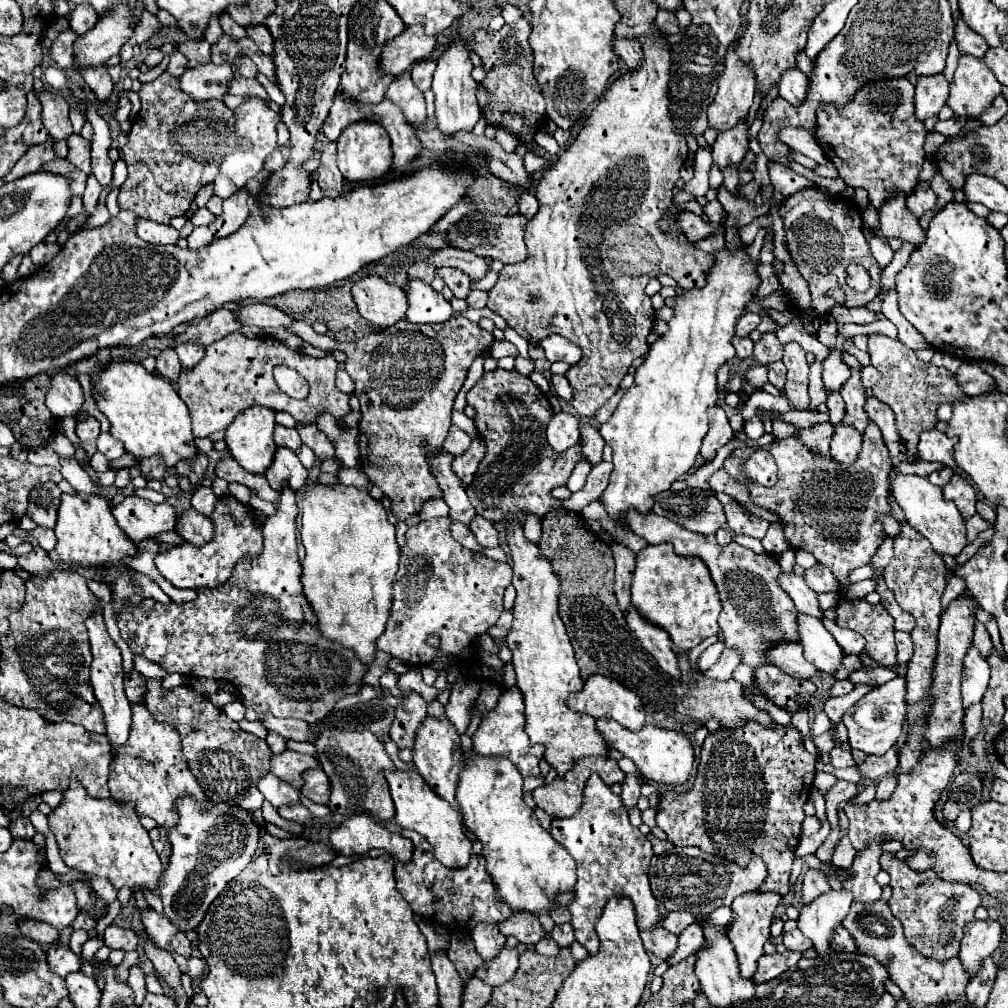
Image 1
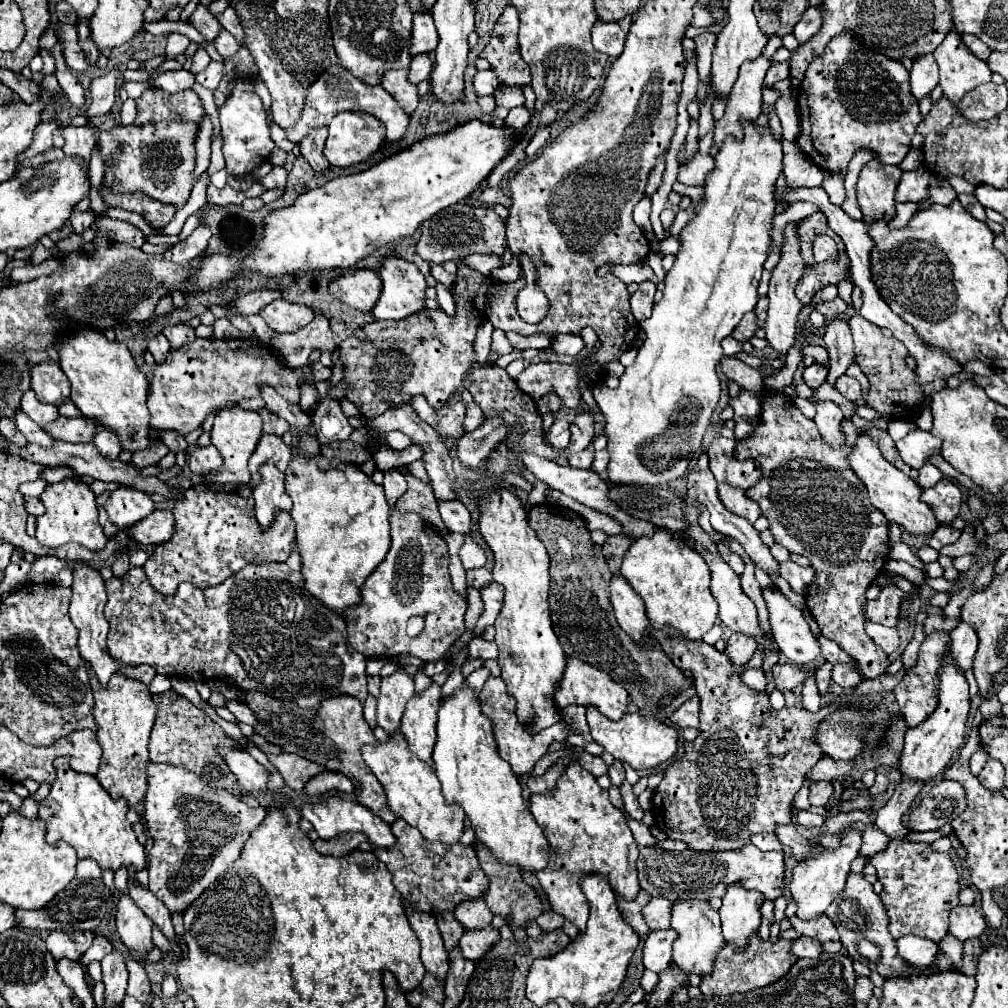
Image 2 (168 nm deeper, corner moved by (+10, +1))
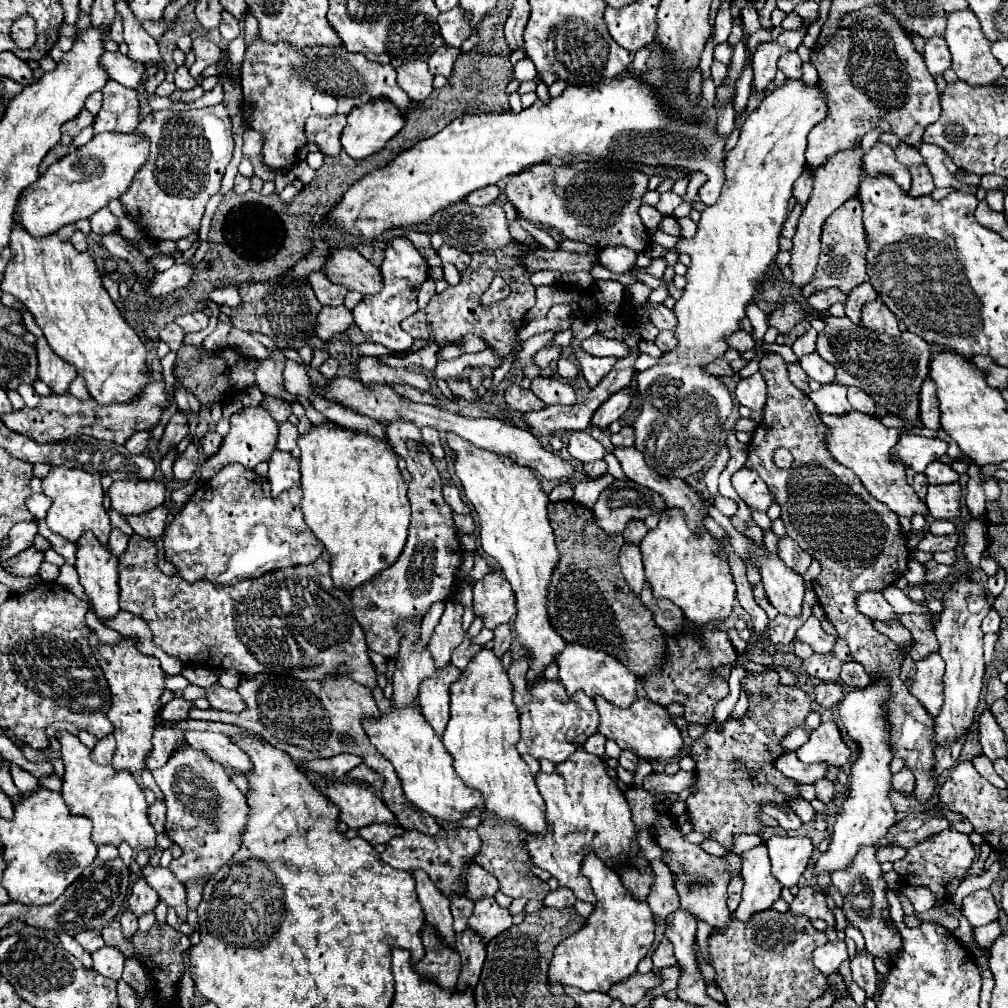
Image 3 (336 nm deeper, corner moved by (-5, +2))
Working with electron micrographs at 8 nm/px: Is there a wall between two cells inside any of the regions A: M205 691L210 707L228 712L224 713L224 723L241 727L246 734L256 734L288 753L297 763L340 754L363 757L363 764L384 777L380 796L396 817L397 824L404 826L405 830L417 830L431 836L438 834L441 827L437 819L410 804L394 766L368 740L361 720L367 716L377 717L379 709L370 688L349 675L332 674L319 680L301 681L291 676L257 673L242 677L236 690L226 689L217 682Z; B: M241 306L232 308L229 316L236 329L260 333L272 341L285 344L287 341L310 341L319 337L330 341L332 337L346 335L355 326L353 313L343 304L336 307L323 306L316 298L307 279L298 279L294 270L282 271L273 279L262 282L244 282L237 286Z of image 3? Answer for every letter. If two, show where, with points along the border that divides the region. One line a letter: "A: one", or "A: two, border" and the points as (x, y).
A: two, border (236, 690), (244, 707), (240, 712), (228, 712)
B: two, border (323, 306), (315, 317), (315, 336)

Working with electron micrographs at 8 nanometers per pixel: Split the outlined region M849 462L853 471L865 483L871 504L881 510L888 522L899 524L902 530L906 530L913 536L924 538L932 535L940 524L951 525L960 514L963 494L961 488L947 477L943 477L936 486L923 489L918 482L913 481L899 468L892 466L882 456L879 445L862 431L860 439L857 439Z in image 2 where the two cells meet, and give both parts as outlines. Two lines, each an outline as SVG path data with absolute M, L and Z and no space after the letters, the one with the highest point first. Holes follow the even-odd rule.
M862 431L860 439L857 439L857 445L849 456L849 462L853 471L865 483L871 504L881 510L889 523L895 522L909 534L924 538L929 537L939 528L940 523L933 508L921 500L921 493L924 490L922 486L885 460L879 445L873 442L873 439L869 438L864 431Z
M943 477L936 486L924 489L921 500L931 505L940 524L951 525L960 514L963 494L961 488L947 477Z

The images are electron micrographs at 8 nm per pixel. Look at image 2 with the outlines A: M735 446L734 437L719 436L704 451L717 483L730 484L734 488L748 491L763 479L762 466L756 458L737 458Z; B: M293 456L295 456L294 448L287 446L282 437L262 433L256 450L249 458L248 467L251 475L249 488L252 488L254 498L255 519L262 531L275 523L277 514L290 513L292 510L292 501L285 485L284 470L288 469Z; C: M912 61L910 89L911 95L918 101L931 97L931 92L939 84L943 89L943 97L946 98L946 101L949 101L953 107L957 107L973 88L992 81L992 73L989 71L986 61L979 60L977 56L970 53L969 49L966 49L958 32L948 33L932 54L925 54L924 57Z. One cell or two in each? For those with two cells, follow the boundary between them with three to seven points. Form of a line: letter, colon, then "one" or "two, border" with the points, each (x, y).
A: one
B: two, border (283, 471), (268, 460), (259, 468), (260, 481), (252, 488)
C: two, border (931, 55), (934, 57), (937, 66), (939, 83)

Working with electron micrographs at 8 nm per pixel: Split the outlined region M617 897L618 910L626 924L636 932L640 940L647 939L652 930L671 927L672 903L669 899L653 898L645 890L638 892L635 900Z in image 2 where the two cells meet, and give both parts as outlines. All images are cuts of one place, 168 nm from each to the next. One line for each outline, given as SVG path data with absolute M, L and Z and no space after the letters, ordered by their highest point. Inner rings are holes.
M641 889L635 900L624 900L622 896L618 895L616 897L618 910L625 919L625 923L631 925L631 928L633 928L640 940L647 939L647 936L652 931L647 926L645 918L643 918L642 910L651 900L650 894Z
M653 898L642 910L643 918L649 929L659 930L671 927L672 903L669 899Z

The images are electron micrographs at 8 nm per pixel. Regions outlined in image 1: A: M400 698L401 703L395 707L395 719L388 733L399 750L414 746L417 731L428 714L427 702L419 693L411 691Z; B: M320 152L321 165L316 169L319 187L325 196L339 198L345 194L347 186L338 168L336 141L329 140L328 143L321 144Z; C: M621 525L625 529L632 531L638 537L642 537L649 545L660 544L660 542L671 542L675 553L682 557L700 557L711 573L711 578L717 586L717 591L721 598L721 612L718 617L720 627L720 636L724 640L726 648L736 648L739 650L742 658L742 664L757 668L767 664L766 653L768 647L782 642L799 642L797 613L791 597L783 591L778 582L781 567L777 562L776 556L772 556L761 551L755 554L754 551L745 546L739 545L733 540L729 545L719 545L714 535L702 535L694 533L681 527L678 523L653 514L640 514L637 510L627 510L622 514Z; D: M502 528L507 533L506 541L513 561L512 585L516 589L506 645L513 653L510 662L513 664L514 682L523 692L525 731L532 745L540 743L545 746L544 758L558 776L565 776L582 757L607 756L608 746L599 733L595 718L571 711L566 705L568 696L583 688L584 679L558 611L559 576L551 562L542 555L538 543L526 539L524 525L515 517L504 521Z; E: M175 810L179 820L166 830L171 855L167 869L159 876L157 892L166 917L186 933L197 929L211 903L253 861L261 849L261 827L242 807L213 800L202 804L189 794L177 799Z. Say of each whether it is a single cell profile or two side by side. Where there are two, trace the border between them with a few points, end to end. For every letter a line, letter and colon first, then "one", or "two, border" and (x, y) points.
A: one
B: one
C: one
D: one
E: one

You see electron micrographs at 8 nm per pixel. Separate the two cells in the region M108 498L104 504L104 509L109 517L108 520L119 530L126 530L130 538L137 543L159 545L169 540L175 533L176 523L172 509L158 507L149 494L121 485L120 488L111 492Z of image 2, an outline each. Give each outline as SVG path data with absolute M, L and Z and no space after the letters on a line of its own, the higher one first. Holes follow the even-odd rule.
M123 485L111 492L108 498L104 509L108 514L108 520L119 530L132 529L132 526L149 517L158 507L149 494Z
M157 507L149 517L143 518L126 532L130 538L142 545L159 545L172 537L175 525L172 509Z

